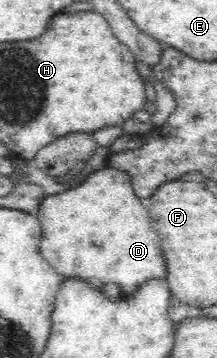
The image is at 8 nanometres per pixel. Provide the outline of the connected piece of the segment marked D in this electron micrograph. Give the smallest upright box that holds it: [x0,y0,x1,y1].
[36,166,167,298]

